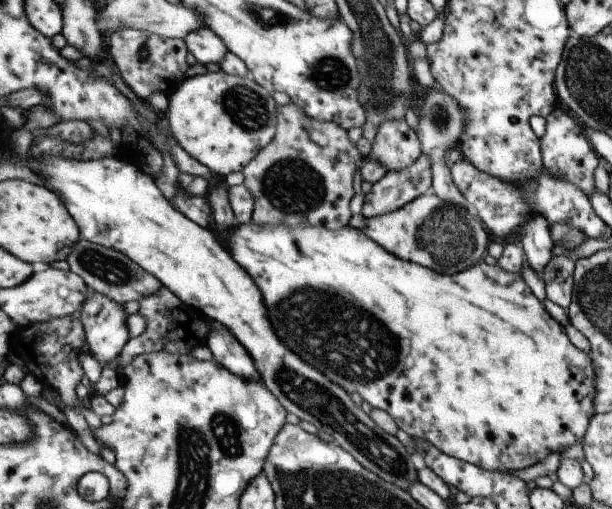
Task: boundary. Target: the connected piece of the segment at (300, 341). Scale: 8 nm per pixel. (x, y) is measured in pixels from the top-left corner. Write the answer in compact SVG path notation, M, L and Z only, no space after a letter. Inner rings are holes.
M240 223L233 229L229 230L229 233L226 236L221 235L223 240L228 242L228 248L232 252L232 256L254 276L254 280L260 284L260 290L264 292L264 302L268 304L268 314L270 314L270 320L274 322L273 328L276 328L276 333L279 334L280 339L283 342L286 342L286 345L298 354L304 361L307 361L308 364L314 366L314 368L319 369L320 372L326 374L329 380L332 380L332 383L342 386L350 395L354 393L359 393L364 400L366 400L373 409L381 409L382 411L388 412L397 422L399 428L411 435L416 439L423 439L431 444L434 444L437 448L440 448L445 454L457 457L458 459L464 460L468 463L473 463L476 467L482 468L486 471L520 471L532 467L538 462L543 462L545 458L551 452L560 450L561 448L568 449L570 446L574 445L576 442L580 442L584 439L589 421L591 417L596 414L593 408L593 394L595 393L595 373L593 372L593 365L591 364L591 357L584 352L578 350L572 342L568 339L567 332L564 328L556 323L556 320L552 319L552 316L548 314L546 308L542 303L538 301L538 298L528 288L528 284L523 280L523 277L520 273L510 273L506 269L502 268L500 265L496 264L495 266L490 266L490 264L485 264L484 261L480 260L473 268L469 270L460 272L458 275L444 275L440 272L432 271L432 268L426 268L426 266L420 266L420 264L414 264L414 262L402 260L402 257L398 257L395 253L388 251L384 248L383 245L376 243L376 240L373 240L364 234L362 230L356 228L340 228L339 230L328 229L325 227L318 227L315 225L288 225L280 224L274 225L268 223L267 225L261 225L260 223Z

